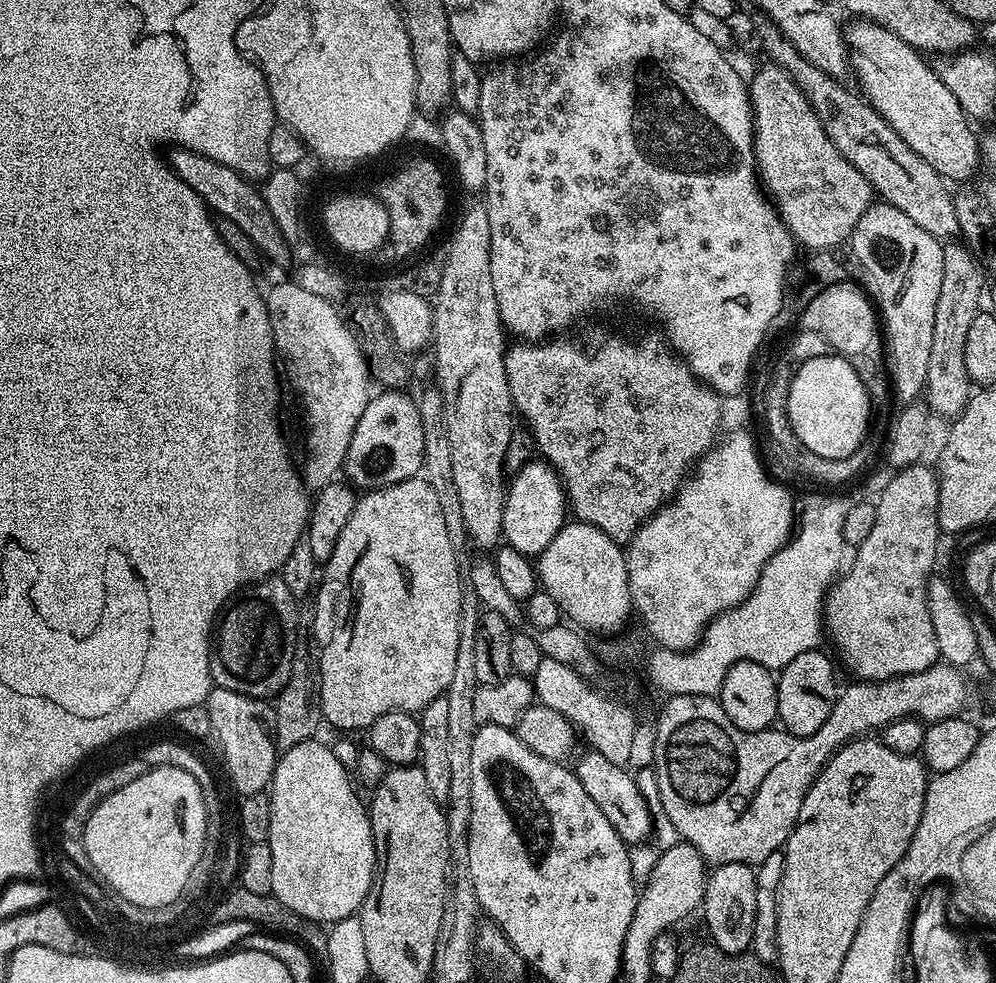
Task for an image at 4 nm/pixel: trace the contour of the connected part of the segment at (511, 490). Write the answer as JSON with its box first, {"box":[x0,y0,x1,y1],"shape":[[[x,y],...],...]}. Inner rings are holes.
{"box":[502,458,570,558],"shape":[[[534,458],[507,481],[502,514],[502,536],[507,547],[536,558],[566,523],[570,509],[560,475],[543,459]]]}

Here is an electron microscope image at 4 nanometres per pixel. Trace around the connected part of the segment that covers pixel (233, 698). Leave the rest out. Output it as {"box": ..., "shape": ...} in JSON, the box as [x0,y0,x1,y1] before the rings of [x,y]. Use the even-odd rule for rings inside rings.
{"box":[207,687,278,792],"shape":[[[213,687],[208,694],[207,708],[208,720],[220,739],[221,750],[224,751],[222,760],[231,765],[236,784],[244,792],[252,792],[252,789],[264,792],[272,783],[278,759],[278,749],[272,733],[276,722],[273,705],[258,696],[247,696],[234,690]]]}

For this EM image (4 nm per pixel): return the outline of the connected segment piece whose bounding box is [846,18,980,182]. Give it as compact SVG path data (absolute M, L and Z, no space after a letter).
M856 18L846 28L847 49L850 53L851 69L860 79L859 89L872 108L895 130L898 137L920 158L937 171L945 181L967 182L976 175L980 163L980 142L977 133L972 133L970 118L962 110L958 98L950 94L946 82L942 82L939 71L927 64L917 49L910 47L898 34L886 30L870 20Z

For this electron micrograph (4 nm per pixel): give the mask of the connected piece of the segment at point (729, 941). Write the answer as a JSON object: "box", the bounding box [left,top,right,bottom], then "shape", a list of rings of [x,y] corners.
{"box":[704,864,758,954],"shape":[[[717,864],[708,872],[704,887],[704,924],[708,927],[707,939],[720,952],[738,954],[749,951],[754,934],[754,914],[758,906],[756,874],[751,864]]]}

